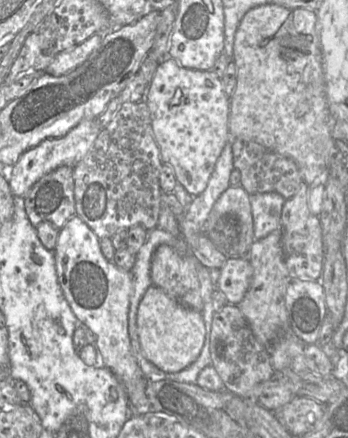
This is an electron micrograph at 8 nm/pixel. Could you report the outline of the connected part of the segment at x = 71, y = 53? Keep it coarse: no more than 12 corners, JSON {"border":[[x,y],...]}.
{"border":[[103,34],[56,55],[44,72],[59,77],[83,64]]}

